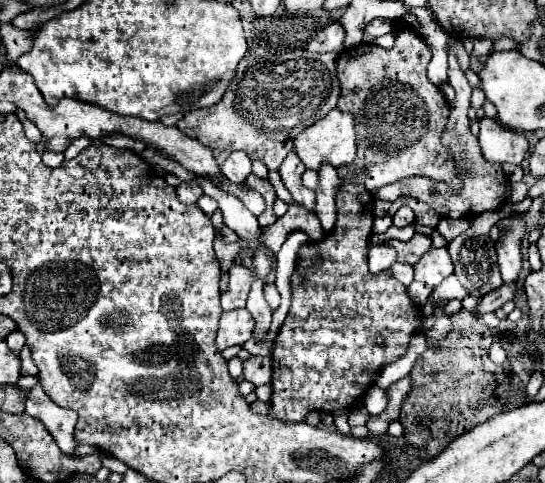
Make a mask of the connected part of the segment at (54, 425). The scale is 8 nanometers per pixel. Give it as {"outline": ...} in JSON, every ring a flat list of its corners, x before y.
{"outline":[[36,383,32,389,26,389,26,401,24,401,26,413,36,417,44,423,48,433,54,437,58,447,72,455,76,441,74,441,74,425,78,415,70,409,60,409,42,389,40,383]]}

